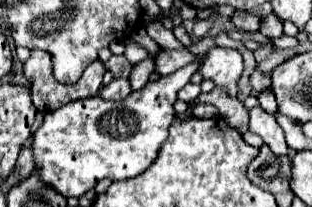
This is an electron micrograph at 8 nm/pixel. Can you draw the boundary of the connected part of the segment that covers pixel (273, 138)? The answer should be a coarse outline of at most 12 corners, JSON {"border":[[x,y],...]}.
{"border":[[259,105],[249,111],[249,131],[275,155],[287,155],[283,129]]}

